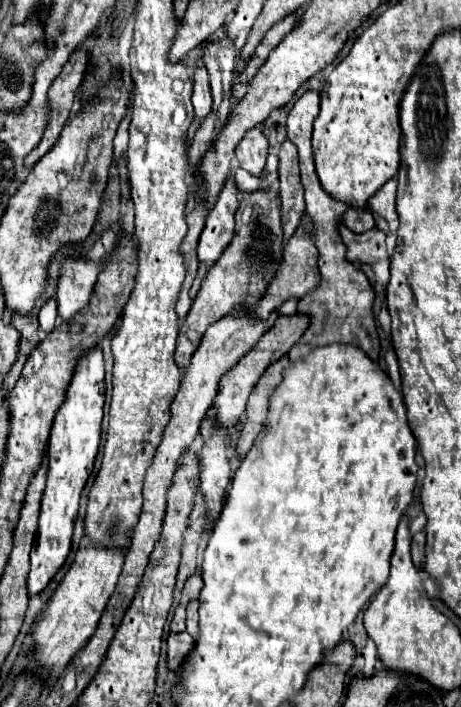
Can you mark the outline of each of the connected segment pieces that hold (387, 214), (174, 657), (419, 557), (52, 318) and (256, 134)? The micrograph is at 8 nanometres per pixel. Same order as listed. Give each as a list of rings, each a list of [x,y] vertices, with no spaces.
[[[396,178],[388,180],[388,182],[376,192],[376,196],[372,196],[372,200],[368,200],[372,212],[376,212],[378,216],[382,216],[382,218],[388,220],[388,222],[398,218],[398,214],[396,214],[396,204],[394,204],[394,200],[396,200],[396,184],[398,184]]]
[[[170,632],[168,636],[168,668],[170,670],[176,670],[184,662],[184,656],[188,654],[188,650],[192,650],[192,644],[194,640],[188,632],[180,632],[180,634]]]
[[[418,530],[416,536],[412,536],[412,560],[418,568],[422,568],[422,560],[424,560],[424,542],[426,542],[426,532],[424,530]]]
[[[48,298],[48,300],[44,302],[44,306],[40,308],[40,326],[46,330],[46,334],[54,330],[56,318],[58,318],[58,312],[56,312],[56,298]]]
[[[252,128],[250,132],[244,134],[244,138],[240,140],[240,146],[236,146],[234,156],[240,168],[244,168],[246,172],[254,176],[260,176],[266,166],[266,156],[268,156],[266,136],[258,128]]]

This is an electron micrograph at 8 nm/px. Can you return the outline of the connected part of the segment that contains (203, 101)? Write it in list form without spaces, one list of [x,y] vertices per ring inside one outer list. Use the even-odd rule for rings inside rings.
[[[198,60],[194,64],[194,72],[192,72],[192,82],[194,82],[194,92],[192,92],[192,106],[196,112],[196,120],[202,122],[212,108],[212,94],[210,94],[210,80],[208,80],[208,72],[202,64],[202,60]]]

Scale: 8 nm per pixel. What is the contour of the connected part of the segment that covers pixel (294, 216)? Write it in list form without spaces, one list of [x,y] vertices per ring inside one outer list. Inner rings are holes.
[[[286,140],[278,152],[280,164],[280,200],[282,200],[282,230],[284,238],[288,240],[294,230],[300,226],[300,216],[304,216],[306,204],[304,204],[304,188],[300,182],[300,170],[298,170],[298,154],[296,146]]]

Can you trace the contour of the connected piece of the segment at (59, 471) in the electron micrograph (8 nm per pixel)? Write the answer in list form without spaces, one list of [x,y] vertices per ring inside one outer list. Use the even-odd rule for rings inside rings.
[[[96,346],[92,352],[84,352],[86,356],[76,364],[76,372],[72,376],[72,384],[66,392],[66,402],[56,412],[56,420],[52,422],[52,432],[48,440],[48,480],[42,496],[40,522],[34,540],[34,548],[30,554],[32,566],[28,576],[28,594],[42,592],[52,576],[64,564],[70,552],[70,540],[74,532],[74,518],[78,514],[80,494],[84,484],[94,468],[94,458],[98,454],[100,444],[100,424],[102,424],[102,406],[104,406],[104,358],[102,348]]]

